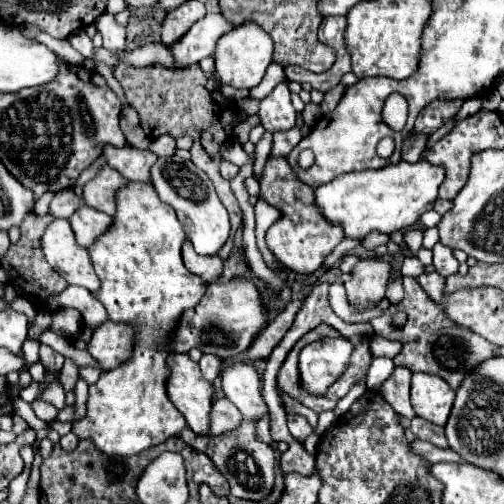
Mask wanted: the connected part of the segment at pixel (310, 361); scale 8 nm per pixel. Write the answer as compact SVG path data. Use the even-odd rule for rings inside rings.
M344 336L316 340L304 346L298 358L300 388L314 396L326 394L326 390L348 368L352 352L354 352L354 344Z

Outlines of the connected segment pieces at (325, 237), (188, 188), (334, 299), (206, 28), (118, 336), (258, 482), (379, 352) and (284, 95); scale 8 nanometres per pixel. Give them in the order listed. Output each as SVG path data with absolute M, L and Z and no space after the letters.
M286 158L268 160L260 180L260 194L268 204L280 210L280 218L266 232L268 248L284 264L284 268L300 274L314 274L316 268L322 266L324 258L344 240L342 228L330 226L330 222L318 218L318 210L314 210L314 190L304 184L298 174L294 174Z
M164 156L158 158L156 164L150 168L150 182L156 188L160 200L176 210L178 220L188 240L192 242L194 250L204 256L218 254L218 250L222 248L222 244L230 234L230 220L226 208L222 206L222 202L214 192L208 174L202 172L192 160L184 160L180 156Z
M340 282L330 286L330 306L346 322L368 322L370 318L381 316L384 313L384 310L374 308L374 310L366 310L366 314L354 314L354 310L350 310L350 306L346 302L344 284L340 284Z
M206 14L198 20L182 38L172 42L168 48L180 66L198 64L202 58L214 54L214 46L222 34L234 28L222 14Z
M106 320L94 330L88 342L88 352L100 362L102 370L118 368L134 354L134 336L136 330L130 324Z
M244 418L238 428L216 438L186 438L186 432L182 432L180 438L194 450L204 452L214 462L218 472L228 480L232 496L258 502L270 494L274 486L274 450L258 438L256 420Z
M374 336L370 340L370 352L372 352L372 358L380 358L380 356L394 358L400 352L400 342L392 342L382 336Z
M280 82L270 96L260 102L258 116L268 132L286 132L296 126L296 110L290 102L288 84Z

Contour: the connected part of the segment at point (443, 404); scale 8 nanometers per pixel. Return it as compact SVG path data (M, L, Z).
M416 372L412 374L410 402L416 416L444 426L454 402L454 390L450 390L450 386L434 374Z

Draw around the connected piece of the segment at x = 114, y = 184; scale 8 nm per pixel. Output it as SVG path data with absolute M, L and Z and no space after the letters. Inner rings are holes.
M106 164L98 170L98 174L88 184L84 184L82 202L86 206L92 206L92 208L112 216L114 214L114 194L124 184L128 184L128 180L122 178L114 168L110 168Z

